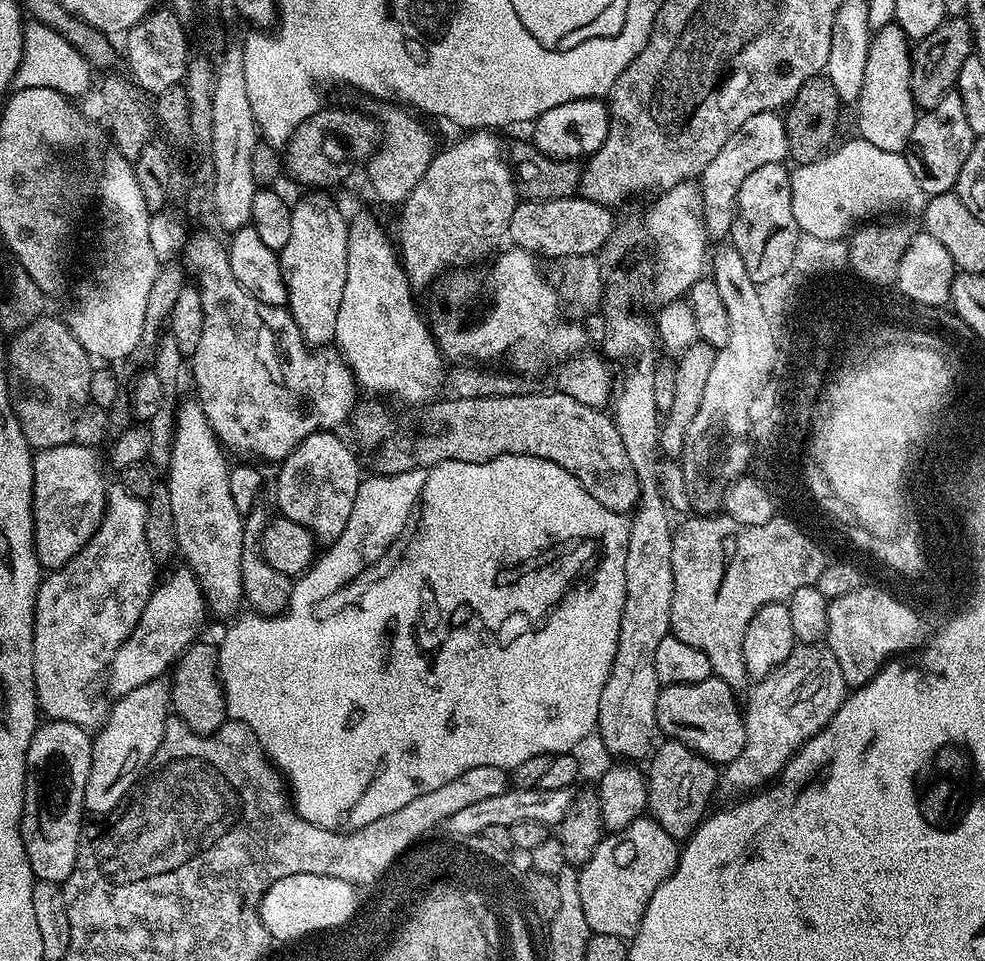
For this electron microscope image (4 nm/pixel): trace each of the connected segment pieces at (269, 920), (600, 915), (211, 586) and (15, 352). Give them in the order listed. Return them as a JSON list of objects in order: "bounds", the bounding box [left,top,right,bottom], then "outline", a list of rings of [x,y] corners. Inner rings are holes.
[{"bounds":[260,874,357,942],"outline":[[[290,874],[274,880],[260,900],[260,921],[266,926],[269,937],[276,942],[291,942],[309,934],[327,932],[344,920],[348,913],[356,913],[357,885],[342,878],[330,878],[320,874]]]},{"bounds":[578,818,681,942],"outline":[[[651,818],[635,820],[630,826],[624,828],[623,834],[605,835],[601,839],[598,850],[594,852],[594,858],[590,858],[590,862],[583,864],[578,872],[580,878],[578,894],[582,894],[582,914],[586,914],[586,922],[591,932],[614,934],[614,938],[622,938],[626,942],[631,941],[632,937],[638,934],[638,930],[642,926],[642,918],[646,914],[646,906],[650,902],[650,898],[654,898],[654,890],[658,890],[658,886],[662,886],[662,882],[666,882],[666,878],[676,869],[676,864],[680,861],[680,849],[681,845],[674,838],[670,838],[670,834],[666,834],[666,830],[662,830],[662,826],[658,826],[658,822]]]},{"bounds":[166,399,245,618],"outline":[[[199,399],[179,401],[176,410],[176,436],[172,457],[166,467],[168,497],[174,510],[176,546],[185,556],[187,567],[204,589],[206,608],[216,616],[232,618],[245,603],[242,584],[242,542],[244,516],[234,504],[230,490],[230,463],[216,438],[212,422]],[[240,608],[240,609],[239,609]]]},{"bounds":[8,314,94,450],"outline":[[[45,314],[39,320],[26,326],[21,332],[11,337],[12,345],[8,348],[8,391],[12,397],[12,408],[16,411],[22,434],[28,447],[33,450],[53,448],[72,443],[74,422],[78,419],[78,410],[89,404],[90,374],[94,370],[93,361],[88,351],[74,338],[63,319],[55,320],[51,314]]]}]

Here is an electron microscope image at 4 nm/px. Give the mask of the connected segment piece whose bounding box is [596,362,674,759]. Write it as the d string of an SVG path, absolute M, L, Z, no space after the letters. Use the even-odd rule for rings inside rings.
M644 362L632 363L631 370L621 374L613 381L612 417L616 424L622 444L626 447L627 458L634 466L634 472L639 478L640 501L632 516L630 526L631 538L628 543L626 564L627 596L623 608L622 626L619 628L619 648L615 654L614 666L608 675L606 686L603 687L599 699L599 718L597 733L613 757L640 758L647 757L653 747L652 738L656 735L656 706L657 694L661 690L660 680L655 673L655 651L658 644L671 631L670 602L673 601L673 567L671 551L673 550L674 526L670 524L670 513L665 495L661 494L658 484L658 458L661 457L660 429L658 418L658 398L656 396L656 376Z

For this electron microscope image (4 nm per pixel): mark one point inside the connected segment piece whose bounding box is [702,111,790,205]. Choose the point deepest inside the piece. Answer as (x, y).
(762, 140)

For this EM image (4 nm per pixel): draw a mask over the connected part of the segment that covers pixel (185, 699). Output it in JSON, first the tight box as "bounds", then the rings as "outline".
{"bounds":[170,642,229,736],"outline":[[[193,642],[174,665],[172,680],[170,679],[171,707],[175,715],[184,720],[186,726],[190,726],[190,730],[200,736],[208,736],[224,725],[229,714],[228,703],[224,701],[224,686],[220,683],[220,654],[217,645],[200,643]]]}

